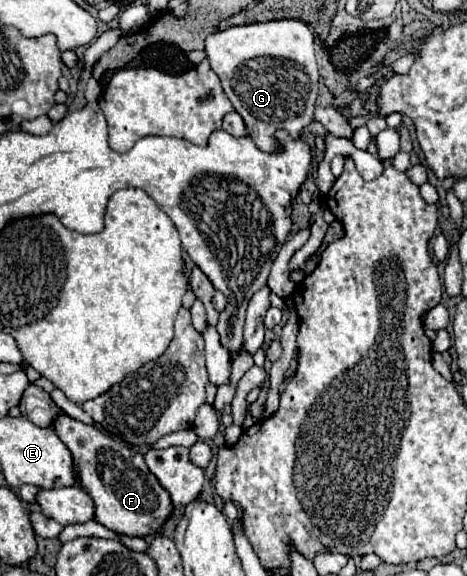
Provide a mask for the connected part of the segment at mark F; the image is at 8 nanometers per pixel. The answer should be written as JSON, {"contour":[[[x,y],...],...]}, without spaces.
{"contour":[[[60,415],[56,419],[54,431],[74,457],[80,485],[94,499],[98,523],[128,537],[148,537],[160,531],[160,527],[172,515],[174,505],[168,491],[146,467],[140,451],[68,415]]]}

